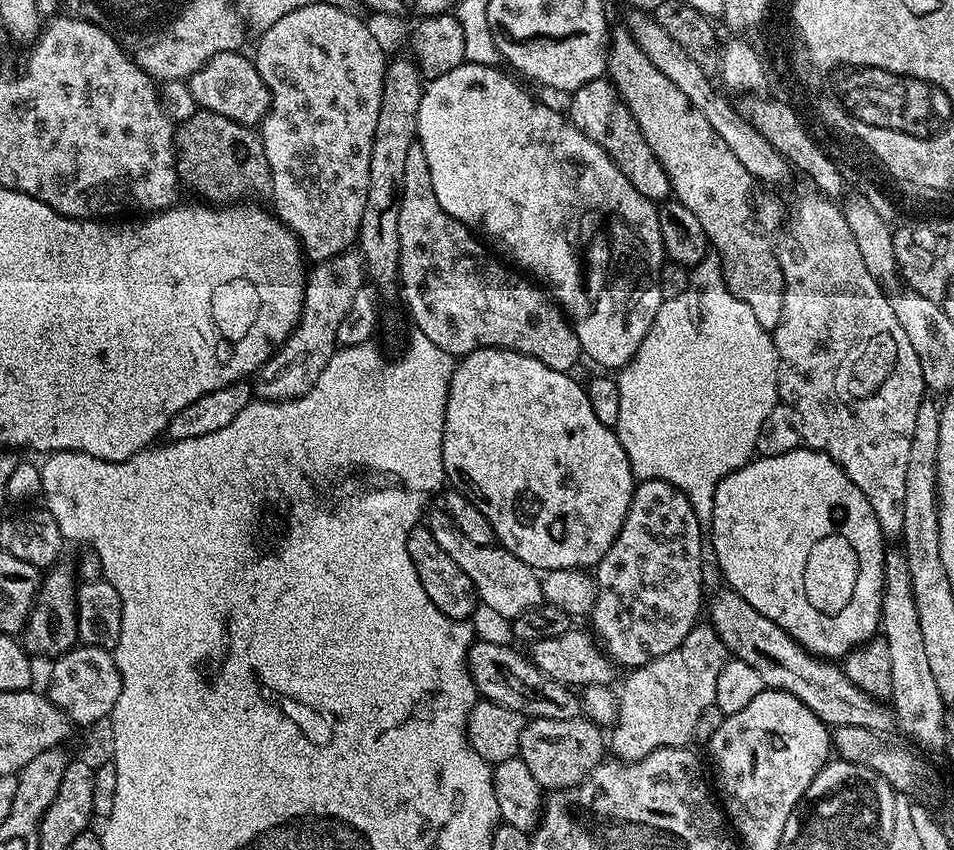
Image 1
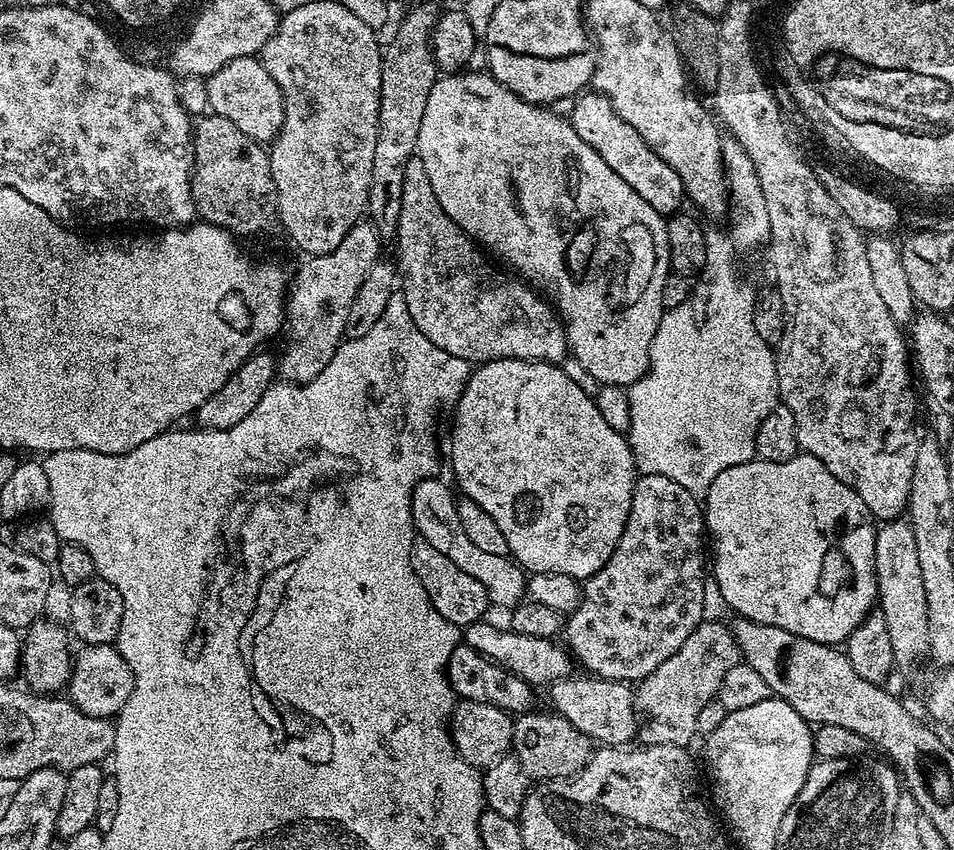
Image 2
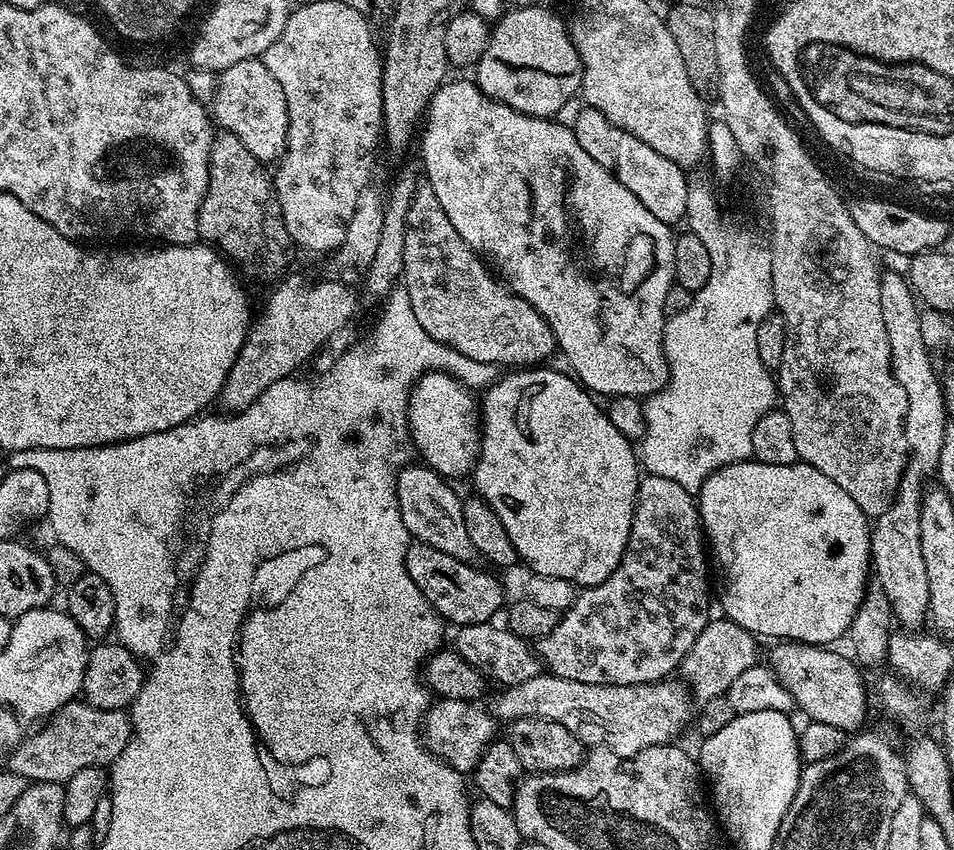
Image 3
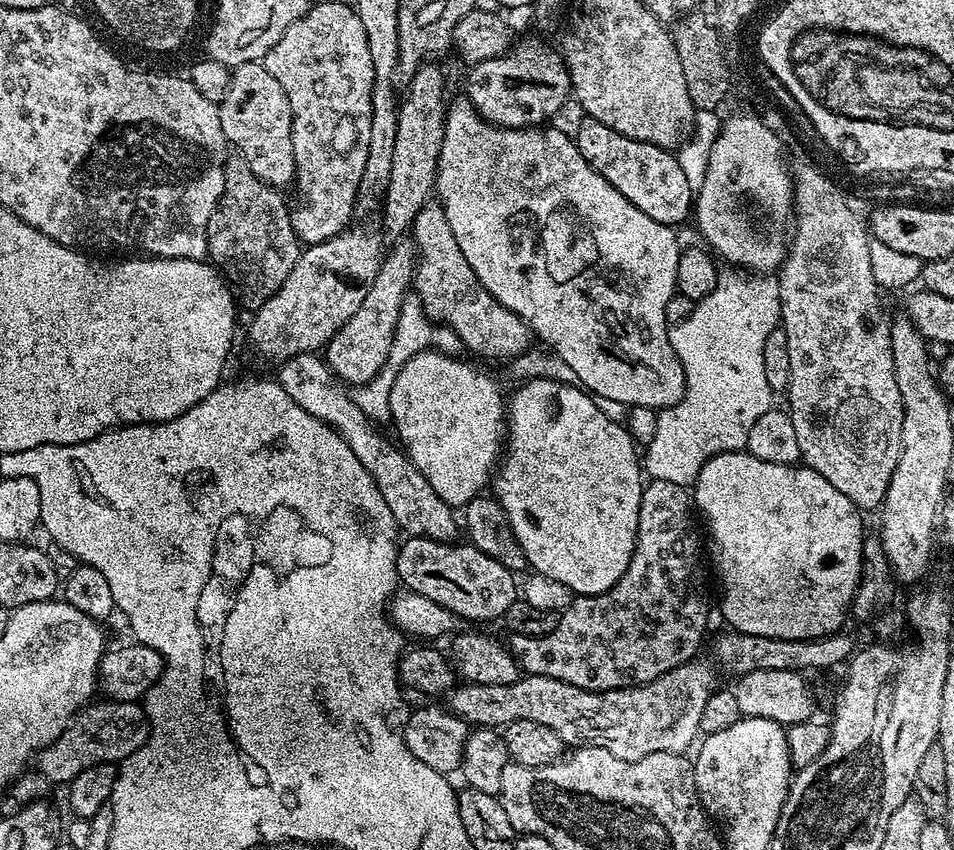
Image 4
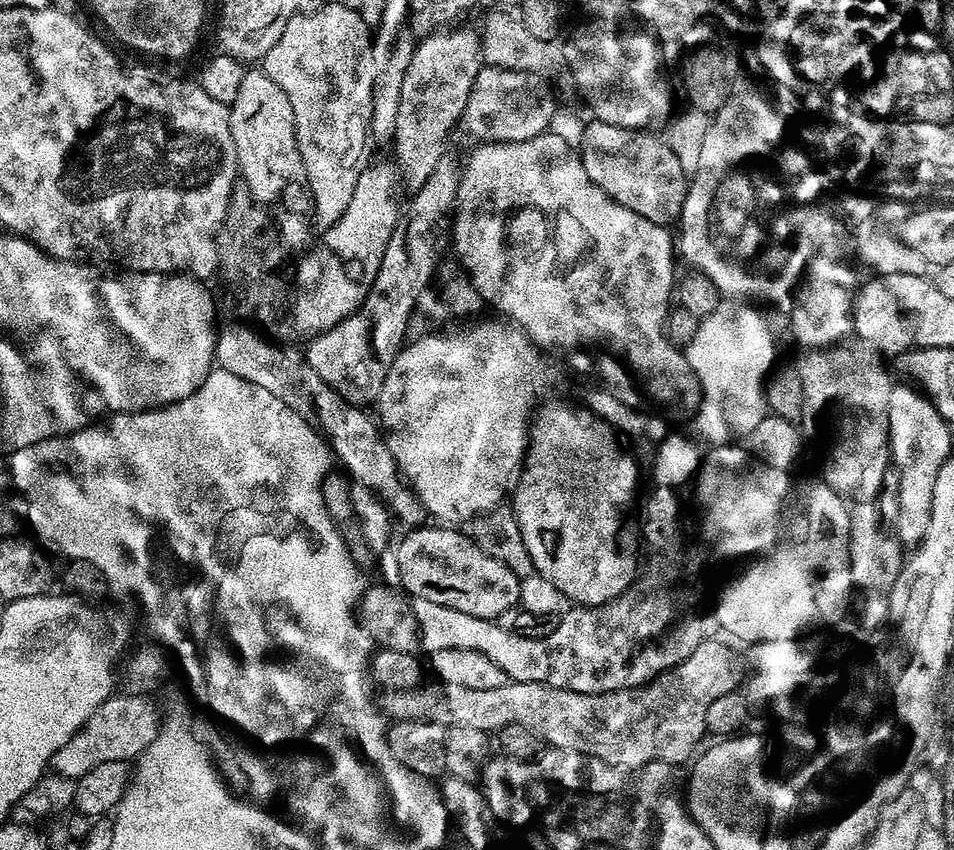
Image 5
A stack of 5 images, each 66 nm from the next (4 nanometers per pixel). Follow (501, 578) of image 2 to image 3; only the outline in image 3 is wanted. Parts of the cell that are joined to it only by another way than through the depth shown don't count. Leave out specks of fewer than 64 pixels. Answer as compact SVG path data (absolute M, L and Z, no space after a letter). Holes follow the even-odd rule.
M417 465L401 468L399 476L396 477L400 520L406 526L409 537L426 546L434 546L434 550L442 550L442 554L450 554L450 558L475 561L478 553L466 534L466 518L462 518L464 509L462 496L459 496L448 485L451 483L437 474L433 468Z

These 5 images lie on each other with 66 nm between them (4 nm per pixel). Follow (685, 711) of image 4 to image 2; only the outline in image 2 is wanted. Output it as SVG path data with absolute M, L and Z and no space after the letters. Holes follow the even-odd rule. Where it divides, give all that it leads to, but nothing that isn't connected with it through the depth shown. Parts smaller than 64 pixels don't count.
M579 675L551 685L551 707L594 742L604 746L631 745L631 740L635 741L638 736L638 713L633 689L622 680L599 680L597 676Z

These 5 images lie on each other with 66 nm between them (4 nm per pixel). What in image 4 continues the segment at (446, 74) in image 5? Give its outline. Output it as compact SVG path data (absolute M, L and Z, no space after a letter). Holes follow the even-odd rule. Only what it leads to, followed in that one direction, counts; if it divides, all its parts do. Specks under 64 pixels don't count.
M436 62L425 64L407 83L408 94L403 95L400 103L398 138L394 138L394 163L390 169L388 188L382 197L382 232L392 242L399 242L411 233L418 210L429 203L436 186L436 167L450 103L448 84L444 81L444 72L440 67Z

